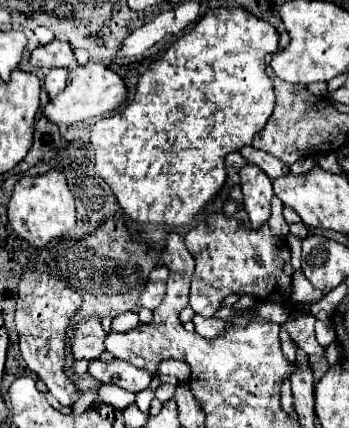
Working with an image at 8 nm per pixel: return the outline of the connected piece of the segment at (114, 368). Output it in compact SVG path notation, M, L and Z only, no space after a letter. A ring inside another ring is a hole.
M98 359L90 361L88 373L106 385L118 385L134 393L144 391L152 381L152 375L148 371L134 367L132 363L126 363L122 359L114 359L110 363L104 363Z

